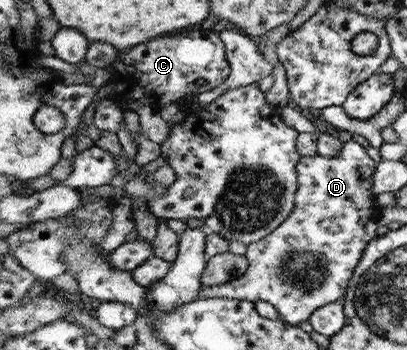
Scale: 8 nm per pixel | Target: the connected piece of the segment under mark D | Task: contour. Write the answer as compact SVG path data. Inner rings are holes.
M354 140L343 143L339 156L302 157L298 165L299 191L295 195L295 210L271 235L247 245L245 257L249 260L249 267L244 274L226 284L205 285L200 300L230 298L252 303L267 302L274 306L280 319L290 325L308 321L312 313L320 308L342 301L347 296L349 280L360 262L366 245L377 237L376 230L382 218L383 209L370 202L370 192L375 191L373 190L375 180L372 180L374 168L378 168L378 164L372 158L368 158L366 147L360 146ZM370 204L372 204L372 226L368 226Z

